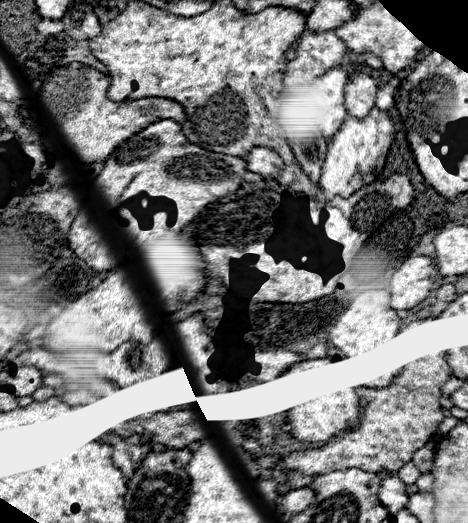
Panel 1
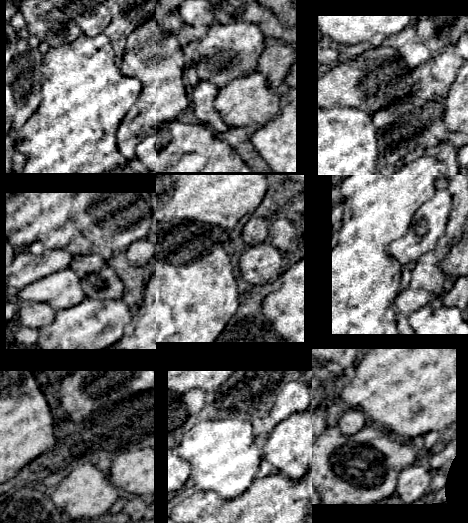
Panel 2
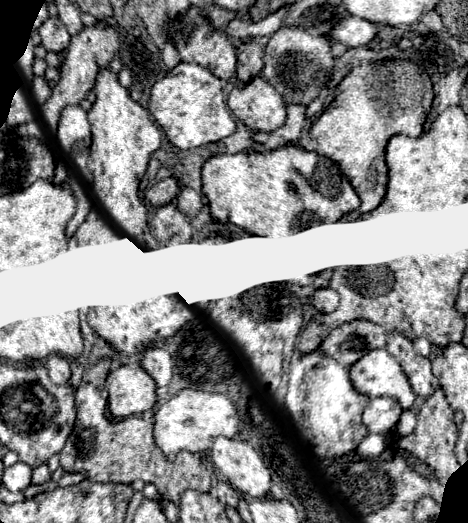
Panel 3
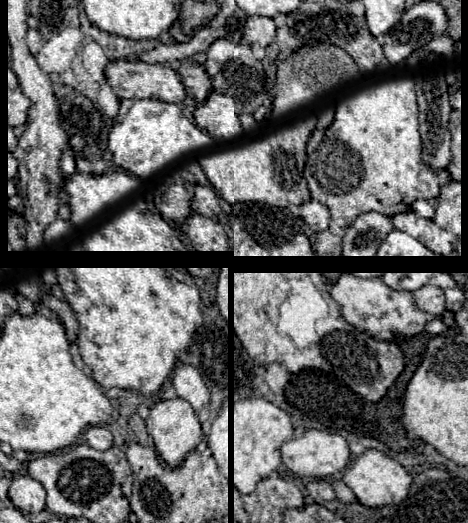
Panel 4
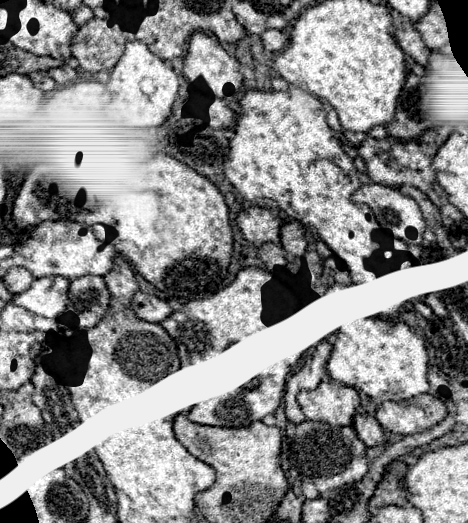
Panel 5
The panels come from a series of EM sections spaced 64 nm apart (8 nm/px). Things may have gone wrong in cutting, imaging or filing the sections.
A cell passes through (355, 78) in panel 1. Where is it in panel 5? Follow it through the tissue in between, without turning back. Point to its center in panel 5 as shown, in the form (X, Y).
(17, 279)

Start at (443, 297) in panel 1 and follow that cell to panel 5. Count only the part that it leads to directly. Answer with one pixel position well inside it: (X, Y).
(64, 75)

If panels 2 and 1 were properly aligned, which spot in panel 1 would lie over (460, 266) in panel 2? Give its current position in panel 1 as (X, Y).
(144, 449)

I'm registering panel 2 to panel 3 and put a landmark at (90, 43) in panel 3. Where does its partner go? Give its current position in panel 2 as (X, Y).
(451, 156)

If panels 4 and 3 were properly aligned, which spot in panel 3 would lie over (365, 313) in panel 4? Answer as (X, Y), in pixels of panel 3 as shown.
(306, 407)

